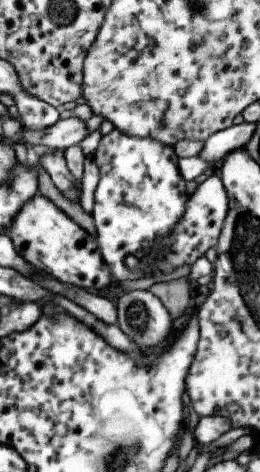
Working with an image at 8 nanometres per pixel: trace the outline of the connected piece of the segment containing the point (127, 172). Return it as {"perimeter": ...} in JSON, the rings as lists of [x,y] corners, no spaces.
{"perimeter":[[[115,128],[108,135],[103,136],[93,155],[100,172],[92,211],[99,250],[104,261],[109,265],[116,283],[126,279],[140,279],[144,277],[146,264],[140,267],[139,273],[134,273],[124,263],[125,257],[135,255],[140,261],[144,261],[144,256],[147,255],[148,259],[155,264],[160,250],[166,247],[166,244],[162,244],[162,240],[168,237],[175,223],[182,219],[186,209],[186,200],[189,195],[185,192],[186,180],[178,169],[178,157],[172,146],[161,144],[150,138],[126,136]]]}

